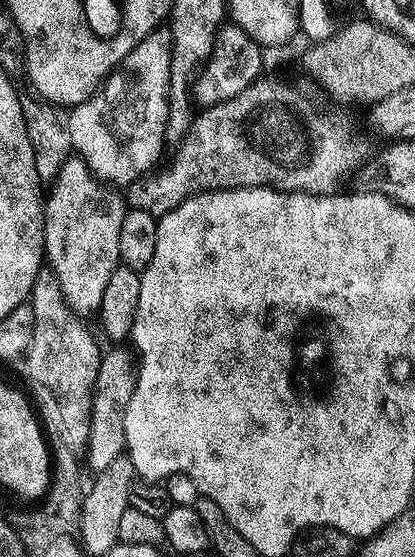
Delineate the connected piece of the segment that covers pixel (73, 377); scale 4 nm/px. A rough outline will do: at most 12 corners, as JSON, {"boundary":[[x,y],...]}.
{"boundary":[[51,268],[34,278],[23,361],[51,455],[88,451],[102,347]]}

